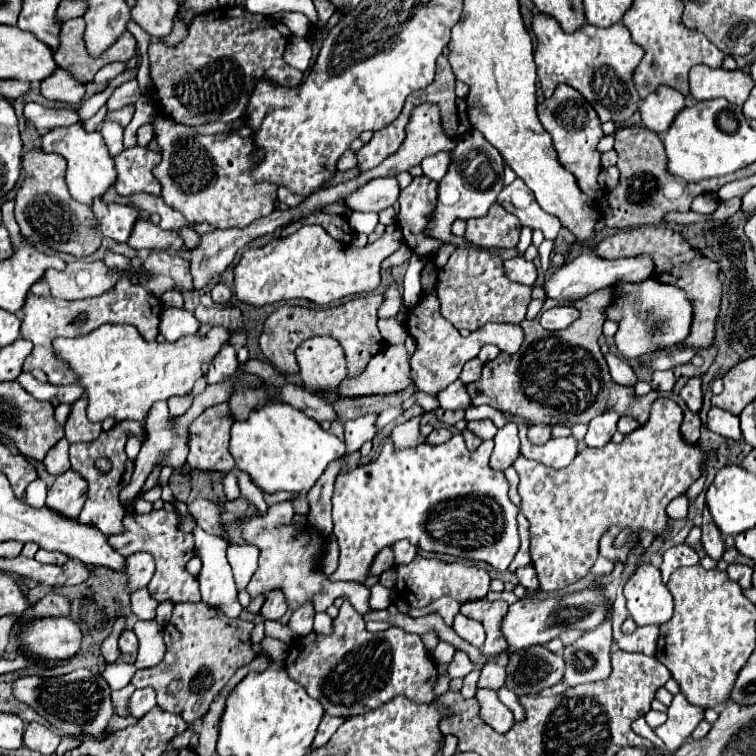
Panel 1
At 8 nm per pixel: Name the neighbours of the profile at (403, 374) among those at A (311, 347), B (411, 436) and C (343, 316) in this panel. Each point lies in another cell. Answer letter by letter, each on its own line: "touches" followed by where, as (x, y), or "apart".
A: touches (339, 386)
B: apart
C: touches (367, 363)

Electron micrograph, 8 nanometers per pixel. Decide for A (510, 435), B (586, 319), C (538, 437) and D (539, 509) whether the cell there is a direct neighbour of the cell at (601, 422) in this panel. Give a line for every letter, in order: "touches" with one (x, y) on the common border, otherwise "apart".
A: apart
B: touches (603, 412)
C: apart
D: touches (599, 446)

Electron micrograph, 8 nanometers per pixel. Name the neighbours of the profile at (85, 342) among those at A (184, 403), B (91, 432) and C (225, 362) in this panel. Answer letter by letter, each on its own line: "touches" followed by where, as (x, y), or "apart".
A: touches (179, 395)
B: touches (87, 413)
C: touches (217, 353)

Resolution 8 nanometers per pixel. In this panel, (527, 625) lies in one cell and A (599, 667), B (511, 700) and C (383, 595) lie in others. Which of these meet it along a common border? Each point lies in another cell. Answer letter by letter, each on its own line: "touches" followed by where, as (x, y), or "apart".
A: touches (597, 626)
B: apart
C: apart

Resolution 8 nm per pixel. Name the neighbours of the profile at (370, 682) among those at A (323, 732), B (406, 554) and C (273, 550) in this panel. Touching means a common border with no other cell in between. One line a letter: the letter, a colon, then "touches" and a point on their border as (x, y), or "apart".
A: touches (335, 716)
B: apart
C: touches (358, 612)

